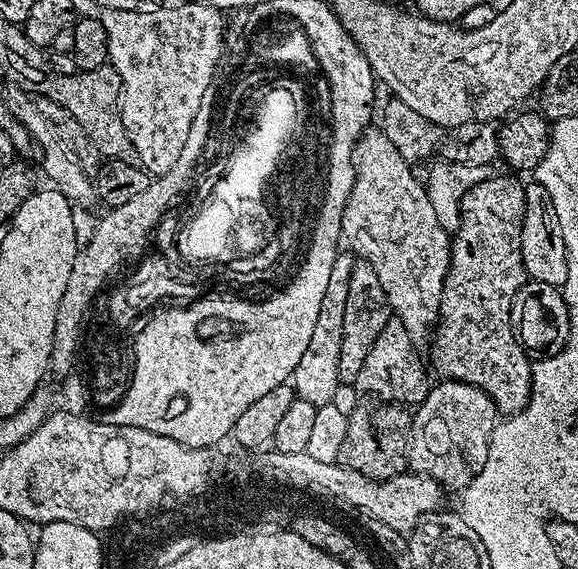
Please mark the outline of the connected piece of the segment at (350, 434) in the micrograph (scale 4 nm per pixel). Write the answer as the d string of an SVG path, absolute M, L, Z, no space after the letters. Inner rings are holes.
M380 401L374 407L357 407L348 412L347 438L343 441L340 462L367 478L391 479L404 472L409 453L411 415L404 406Z

